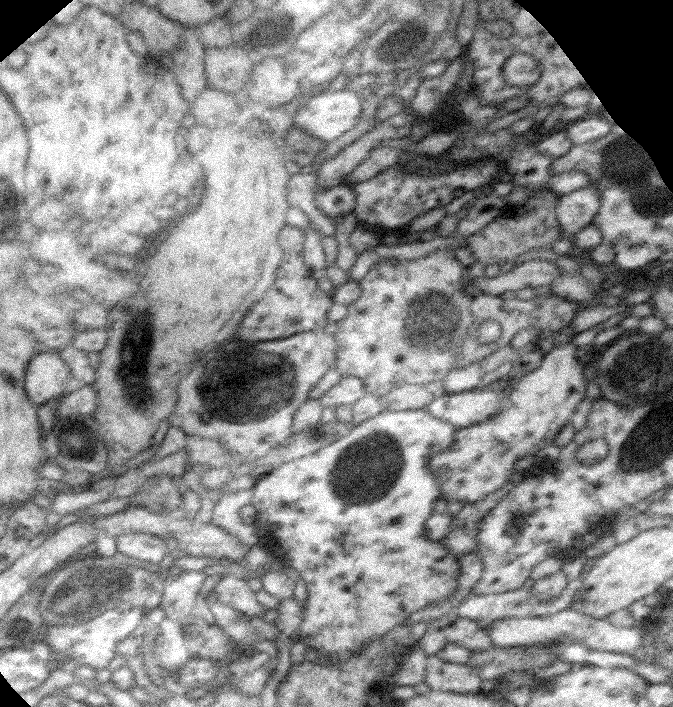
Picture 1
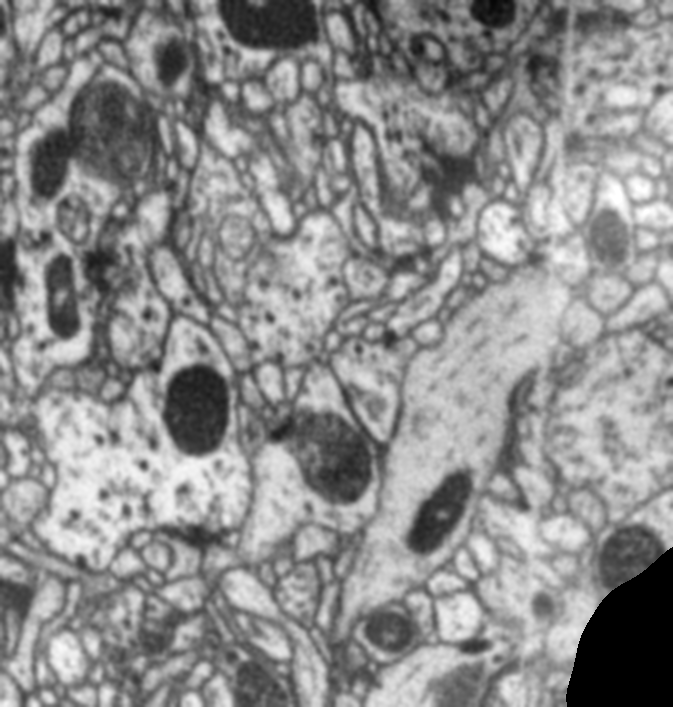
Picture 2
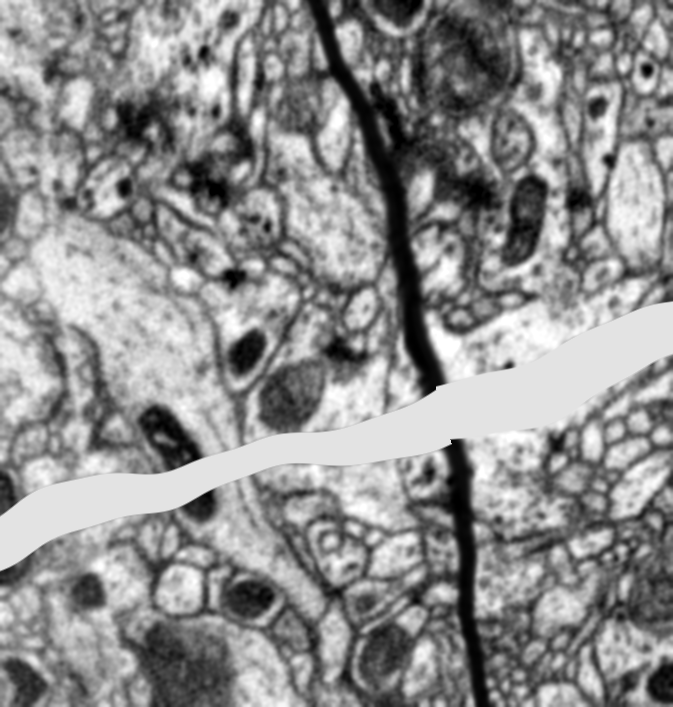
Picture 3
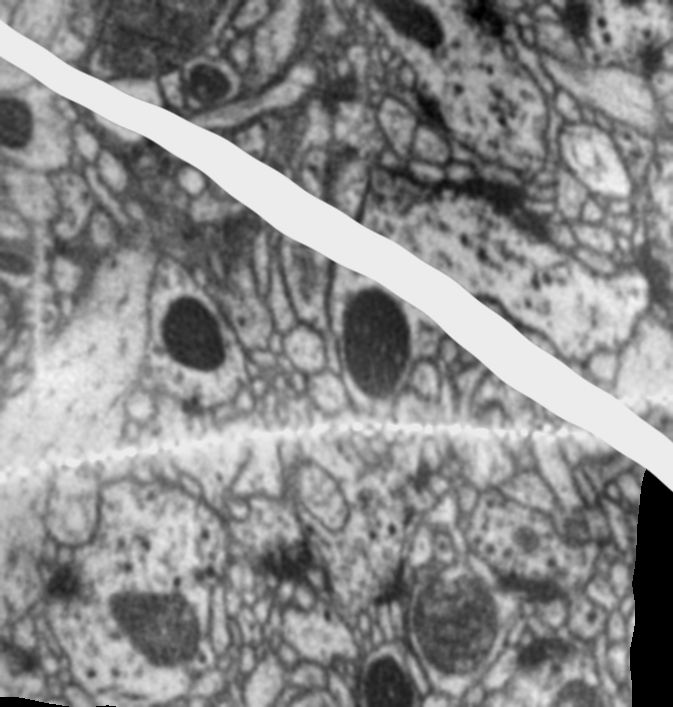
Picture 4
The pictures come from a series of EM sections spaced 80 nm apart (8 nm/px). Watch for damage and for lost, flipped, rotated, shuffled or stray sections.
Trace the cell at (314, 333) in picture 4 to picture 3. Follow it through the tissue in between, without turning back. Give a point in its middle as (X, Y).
(362, 307)

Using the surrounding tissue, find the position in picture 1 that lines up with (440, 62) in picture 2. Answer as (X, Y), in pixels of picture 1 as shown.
(505, 64)

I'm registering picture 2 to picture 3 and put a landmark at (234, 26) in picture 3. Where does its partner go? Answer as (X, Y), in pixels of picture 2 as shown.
(367, 104)

